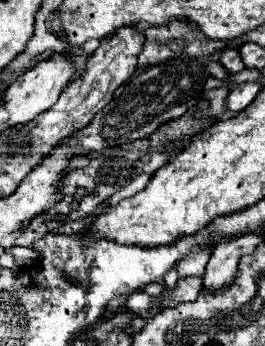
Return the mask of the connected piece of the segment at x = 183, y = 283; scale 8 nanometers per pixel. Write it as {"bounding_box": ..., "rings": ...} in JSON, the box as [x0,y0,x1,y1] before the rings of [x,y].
{"bounding_box":[163,277,199,307],"rings":[[[187,277],[187,279],[179,279],[175,285],[175,291],[169,293],[167,289],[163,291],[163,297],[167,297],[167,305],[165,307],[175,307],[183,301],[195,301],[199,297],[199,281],[197,277]]]}

